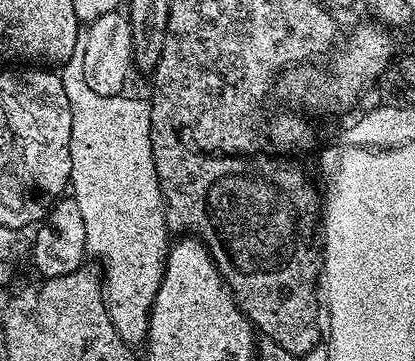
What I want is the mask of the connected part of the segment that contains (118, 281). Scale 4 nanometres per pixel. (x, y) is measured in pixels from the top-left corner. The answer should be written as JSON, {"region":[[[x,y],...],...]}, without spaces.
{"region":[[[77,50],[71,61],[62,65],[61,75],[65,94],[69,98],[69,110],[73,114],[73,130],[69,142],[69,192],[80,207],[81,218],[85,222],[86,255],[96,256],[103,263],[103,301],[113,322],[113,330],[117,330],[117,334],[126,344],[142,345],[147,338],[151,307],[163,281],[169,251],[167,210],[163,203],[151,145],[151,106],[146,99],[138,100],[135,96],[127,96],[128,94],[106,96],[97,94],[97,90],[89,90],[83,80],[82,51]]]}

